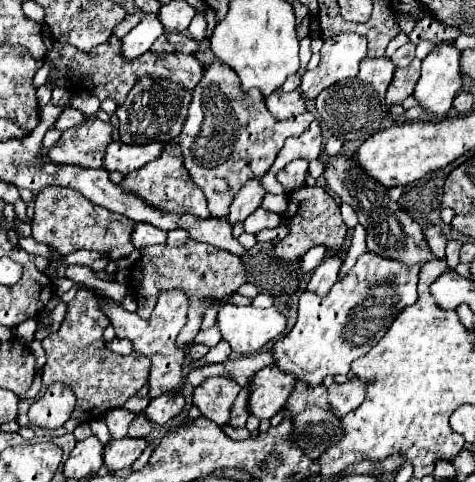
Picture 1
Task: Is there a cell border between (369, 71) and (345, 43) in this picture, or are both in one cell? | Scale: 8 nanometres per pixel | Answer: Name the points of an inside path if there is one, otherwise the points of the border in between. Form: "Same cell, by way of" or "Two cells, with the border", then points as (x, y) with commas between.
Two cells, with the border (318, 96), (322, 90), (333, 86), (336, 82), (355, 78), (359, 72), (360, 62), (367, 57)

